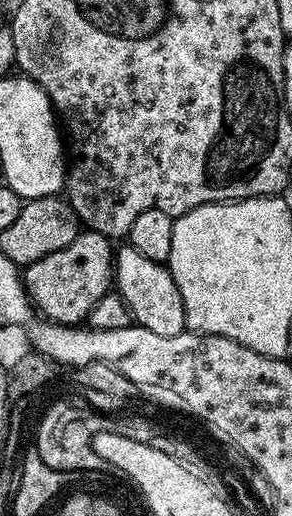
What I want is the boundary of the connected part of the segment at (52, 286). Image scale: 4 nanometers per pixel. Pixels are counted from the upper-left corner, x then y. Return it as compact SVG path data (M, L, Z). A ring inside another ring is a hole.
M89 230L79 231L78 236L64 250L56 250L56 254L48 254L40 258L40 262L25 265L24 283L26 292L30 295L30 302L45 319L53 320L55 324L69 324L78 326L89 317L92 306L104 298L104 294L111 291L114 284L114 253L110 248L111 237Z

